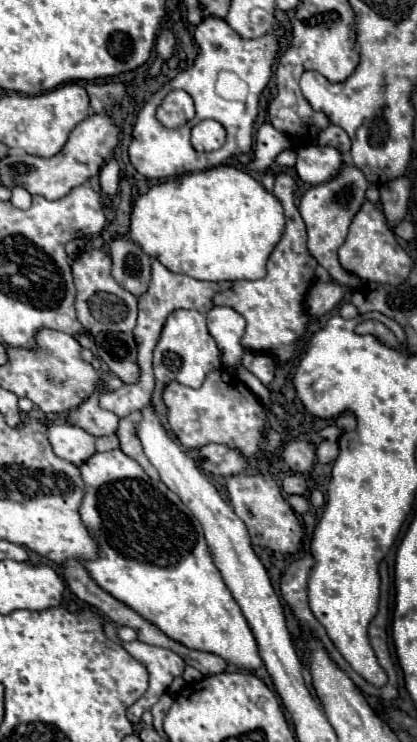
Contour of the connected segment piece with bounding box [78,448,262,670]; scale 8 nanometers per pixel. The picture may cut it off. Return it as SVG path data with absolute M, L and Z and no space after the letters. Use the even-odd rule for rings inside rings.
M120 448L90 456L90 460L80 464L80 476L84 482L84 496L78 514L98 544L98 558L82 560L90 578L110 596L150 620L172 640L194 650L212 652L238 668L260 668L262 658L258 656L252 630L212 560L200 522L186 504L182 504L182 500L168 490L164 482L150 480L140 464L128 458Z

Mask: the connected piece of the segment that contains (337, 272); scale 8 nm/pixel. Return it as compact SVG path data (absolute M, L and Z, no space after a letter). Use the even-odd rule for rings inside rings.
M344 166L342 172L336 178L332 178L330 182L310 188L302 196L302 202L300 202L300 214L302 214L302 220L304 220L306 230L308 230L308 252L310 252L310 256L314 256L316 262L320 266L324 266L336 282L350 286L350 288L358 288L360 278L354 274L348 274L340 266L338 248L346 240L348 226L350 226L354 214L360 210L362 202L366 200L366 196L364 196L366 188L368 188L368 182L366 182L364 174L356 166Z

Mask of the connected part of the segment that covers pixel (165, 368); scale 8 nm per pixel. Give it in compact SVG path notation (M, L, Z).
M174 310L160 334L160 340L154 348L154 376L160 382L180 382L190 388L200 388L206 374L212 370L220 370L220 352L216 348L214 338L206 328L206 318L198 310Z

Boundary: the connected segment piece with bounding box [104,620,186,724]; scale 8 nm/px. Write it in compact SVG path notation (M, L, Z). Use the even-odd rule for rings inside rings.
M104 620L104 634L114 640L116 644L120 644L132 658L136 658L142 666L146 666L148 674L150 674L150 686L146 690L146 694L134 702L128 710L126 710L126 718L132 722L132 724L140 724L142 720L142 714L146 710L150 710L158 698L166 692L166 688L172 684L172 680L176 676L182 676L184 672L184 660L172 652L172 650L166 650L166 648L160 648L160 646L150 646L150 644L144 644L140 640L134 640L134 642L124 642L118 638L116 634L116 626L110 622L110 620Z

